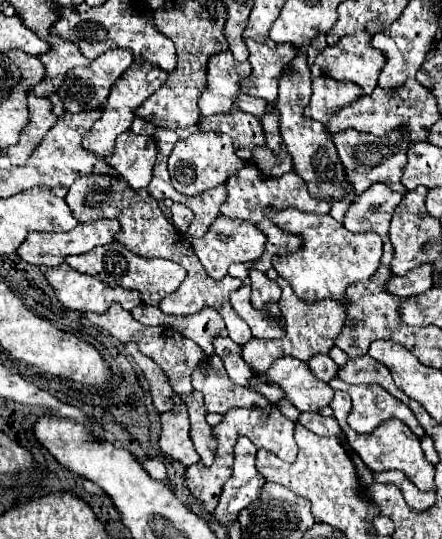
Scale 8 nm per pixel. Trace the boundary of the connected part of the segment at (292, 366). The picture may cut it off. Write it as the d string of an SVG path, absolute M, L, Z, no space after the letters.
M294 357L278 359L270 367L270 371L258 375L258 379L280 385L282 391L286 393L286 399L298 411L318 413L320 409L328 407L334 397L334 389L328 387L328 383L320 381L306 363Z

